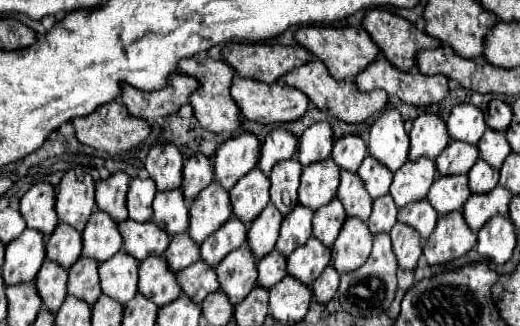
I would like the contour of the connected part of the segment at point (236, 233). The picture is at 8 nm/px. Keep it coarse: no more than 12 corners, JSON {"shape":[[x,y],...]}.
{"shape":[[230,217],[202,245],[202,261],[216,267],[246,241],[246,225]]}

